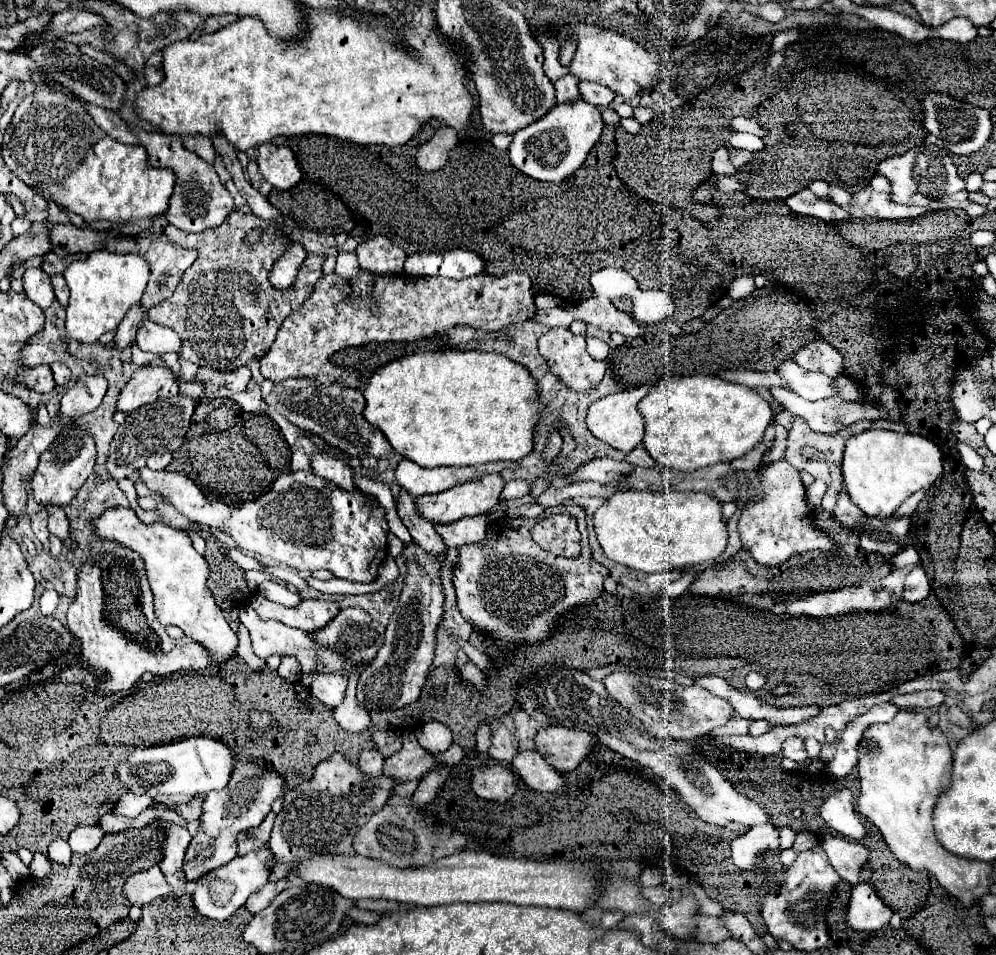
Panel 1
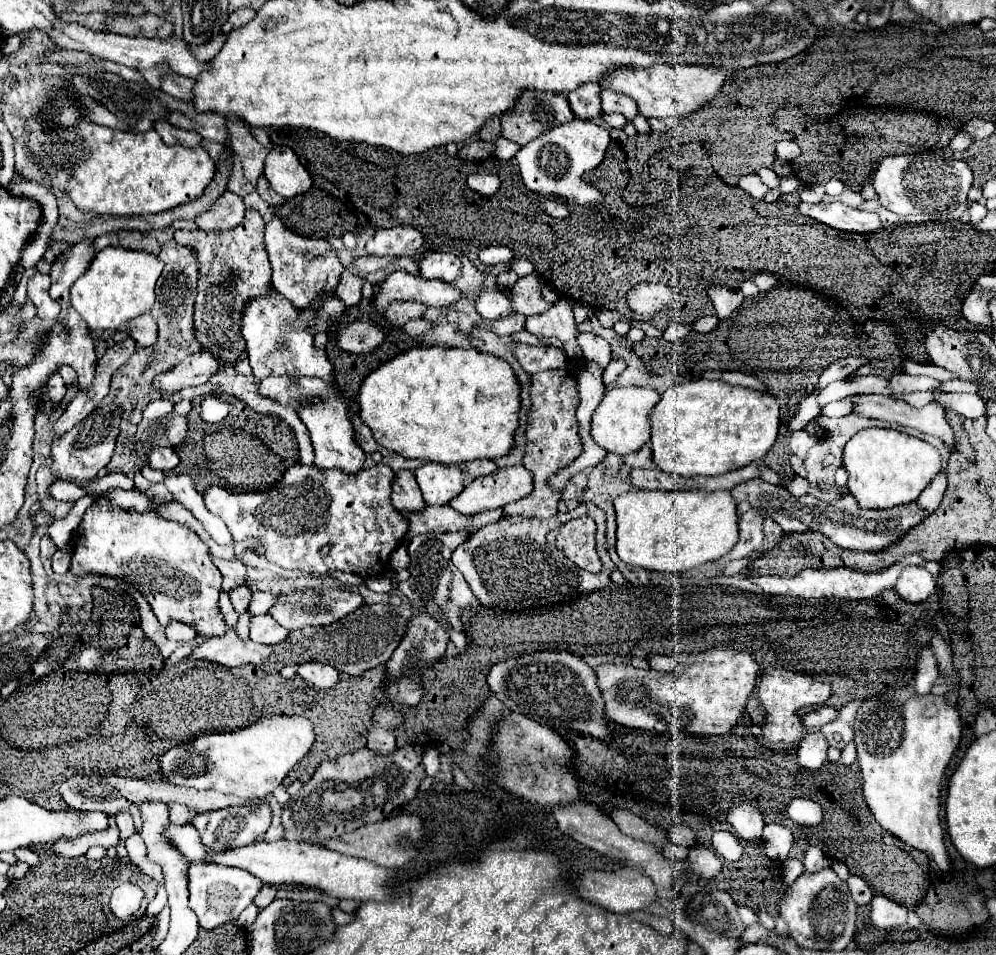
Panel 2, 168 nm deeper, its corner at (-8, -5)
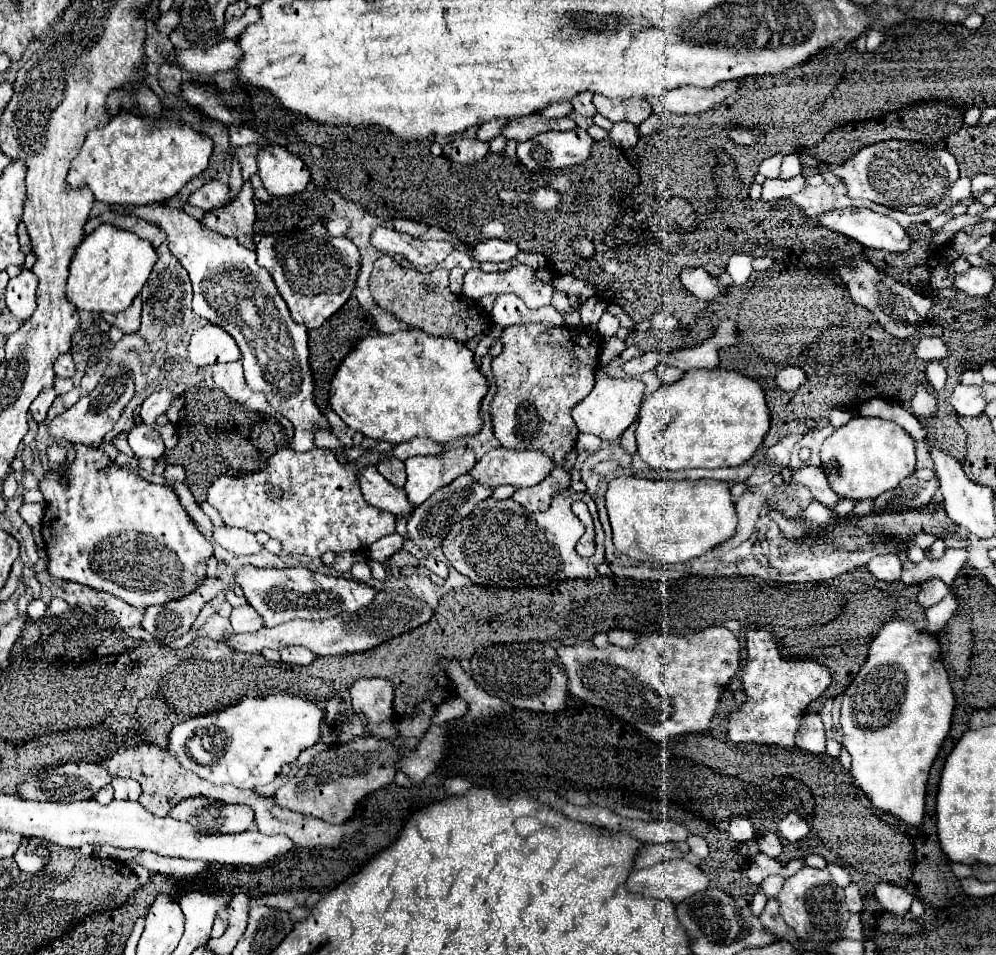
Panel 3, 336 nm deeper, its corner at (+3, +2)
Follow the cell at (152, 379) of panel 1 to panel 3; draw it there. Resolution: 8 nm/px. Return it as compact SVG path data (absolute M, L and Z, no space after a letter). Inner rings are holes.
M206 324L192 334L190 362L194 366L220 364L240 360L240 350L234 338L216 324Z

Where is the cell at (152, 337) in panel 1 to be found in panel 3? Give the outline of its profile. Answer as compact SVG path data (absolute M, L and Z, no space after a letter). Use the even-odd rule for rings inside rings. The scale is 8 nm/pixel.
M136 296L132 306L128 306L128 310L122 310L118 314L100 314L100 316L112 326L120 328L122 332L130 334L130 332L136 332L136 328L140 326L140 306L142 306L142 300Z

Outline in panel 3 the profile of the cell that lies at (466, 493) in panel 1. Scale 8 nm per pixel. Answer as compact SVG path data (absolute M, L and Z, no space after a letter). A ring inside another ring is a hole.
M500 446L484 454L470 474L486 486L512 484L526 488L550 476L554 466L554 460L542 450L510 450Z

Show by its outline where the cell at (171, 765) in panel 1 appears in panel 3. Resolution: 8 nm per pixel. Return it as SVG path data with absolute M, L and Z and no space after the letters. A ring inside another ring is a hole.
M276 692L262 698L244 696L224 710L176 724L168 738L168 750L180 758L184 768L212 784L258 788L274 782L284 764L294 762L302 750L312 748L320 740L324 716L326 710L298 694Z

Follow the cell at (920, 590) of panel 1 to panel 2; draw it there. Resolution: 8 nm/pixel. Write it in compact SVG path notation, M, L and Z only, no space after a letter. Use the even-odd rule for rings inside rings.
M925 567L903 569L895 591L909 603L923 603L935 593L935 579Z

